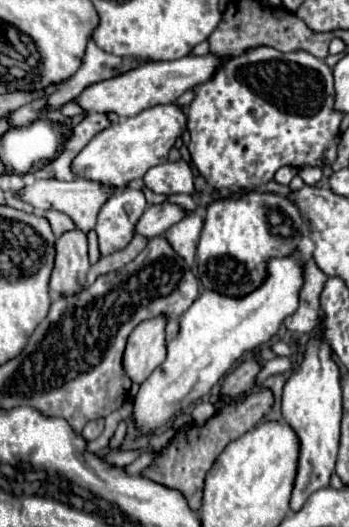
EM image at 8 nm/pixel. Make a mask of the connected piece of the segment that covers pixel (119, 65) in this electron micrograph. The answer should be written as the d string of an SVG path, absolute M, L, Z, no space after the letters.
M88 39L86 53L82 57L82 65L76 71L74 77L70 77L56 93L52 93L42 109L42 115L50 111L62 109L70 99L74 99L82 89L86 89L90 83L98 83L102 79L110 79L114 75L122 75L138 65L136 59L126 59L126 57L116 57L106 51L102 51L92 39Z

